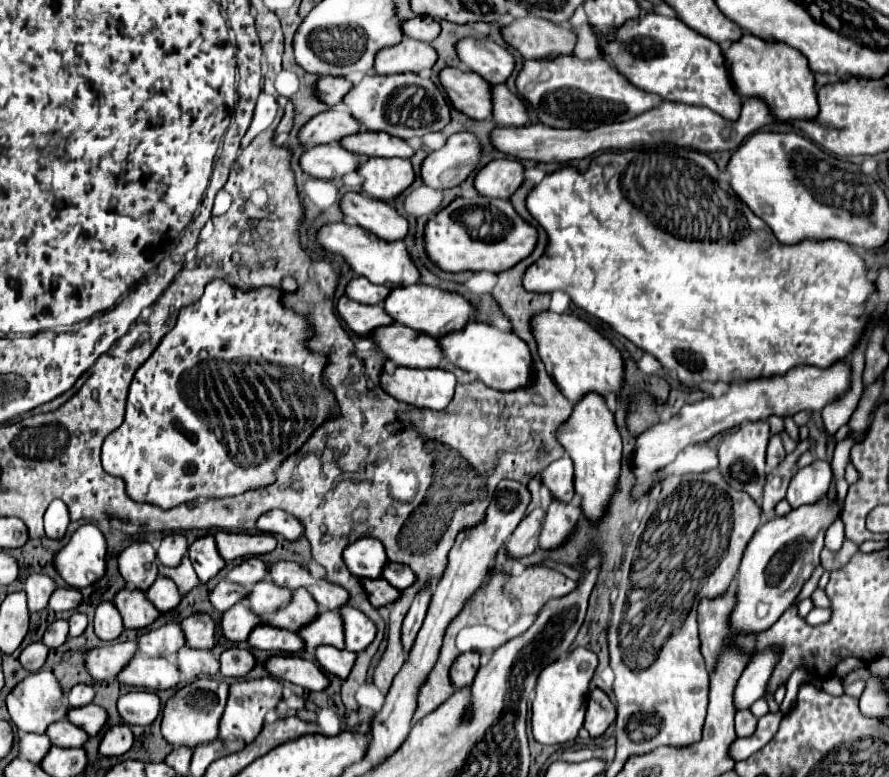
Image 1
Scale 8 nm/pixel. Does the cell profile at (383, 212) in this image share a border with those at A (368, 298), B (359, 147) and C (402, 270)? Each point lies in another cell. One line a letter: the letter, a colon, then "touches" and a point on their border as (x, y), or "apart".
A: apart
B: apart
C: touches (378, 236)

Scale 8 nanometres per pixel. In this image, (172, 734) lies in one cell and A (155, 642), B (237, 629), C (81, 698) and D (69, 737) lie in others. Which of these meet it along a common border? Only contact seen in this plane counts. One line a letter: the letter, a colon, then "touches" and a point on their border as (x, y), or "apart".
A: apart
B: apart
C: apart
D: apart

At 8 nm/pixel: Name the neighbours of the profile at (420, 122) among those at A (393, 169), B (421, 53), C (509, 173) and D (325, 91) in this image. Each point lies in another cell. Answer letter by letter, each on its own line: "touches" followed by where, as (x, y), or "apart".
A: apart
B: touches (399, 72)
C: apart
D: touches (347, 92)

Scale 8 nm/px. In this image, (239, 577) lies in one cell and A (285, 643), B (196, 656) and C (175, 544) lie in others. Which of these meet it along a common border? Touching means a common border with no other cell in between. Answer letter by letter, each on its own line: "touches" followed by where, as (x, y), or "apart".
A: apart
B: apart
C: apart

